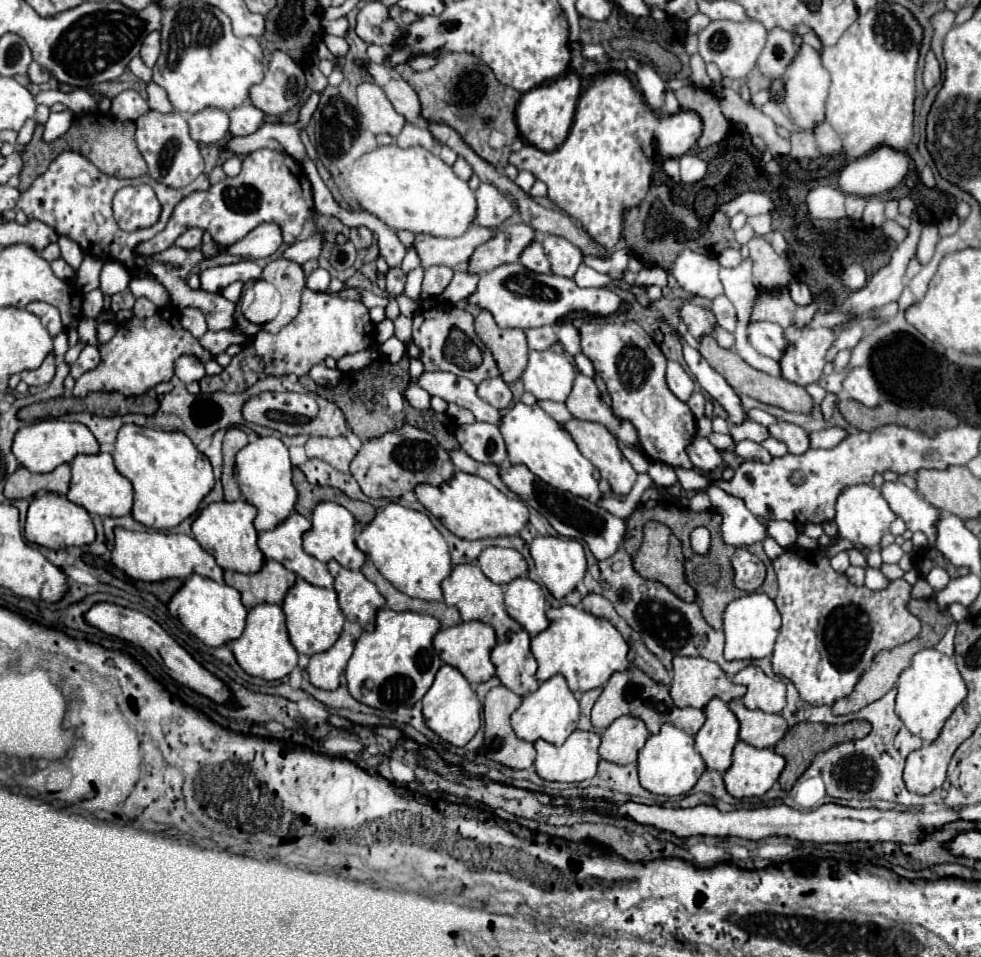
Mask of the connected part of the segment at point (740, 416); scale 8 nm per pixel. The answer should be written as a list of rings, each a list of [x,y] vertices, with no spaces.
[[[687,343],[683,345],[683,355],[689,371],[697,379],[697,383],[715,399],[717,403],[723,405],[723,409],[729,413],[731,423],[741,423],[745,419],[743,405],[739,401],[739,395],[733,391],[733,387],[701,357],[701,353]]]

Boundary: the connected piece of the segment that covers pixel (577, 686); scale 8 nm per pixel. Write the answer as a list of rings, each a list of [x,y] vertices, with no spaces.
[[[563,605],[563,607],[555,607],[555,609],[551,607],[547,611],[547,619],[549,619],[549,627],[531,639],[531,653],[539,665],[537,667],[539,681],[547,681],[553,675],[563,675],[567,679],[567,685],[571,691],[589,691],[589,689],[605,685],[607,679],[615,671],[625,671],[629,667],[629,661],[627,661],[629,647],[627,647],[625,639],[621,637],[621,633],[607,619],[595,617],[573,605]]]

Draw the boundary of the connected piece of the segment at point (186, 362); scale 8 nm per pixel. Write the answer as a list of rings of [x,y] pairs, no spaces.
[[[183,355],[175,361],[175,375],[185,383],[193,383],[193,381],[201,381],[205,377],[205,369],[203,363],[193,357],[193,355]]]

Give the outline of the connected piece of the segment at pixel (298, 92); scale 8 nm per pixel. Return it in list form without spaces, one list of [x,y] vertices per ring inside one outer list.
[[[283,51],[271,55],[265,79],[251,87],[251,101],[267,115],[281,115],[295,107],[305,91],[305,71]]]

